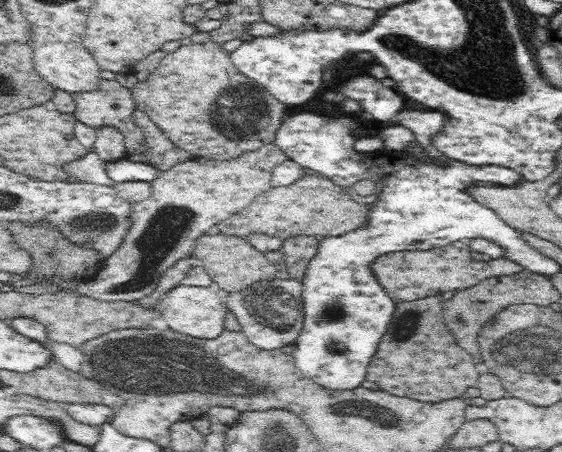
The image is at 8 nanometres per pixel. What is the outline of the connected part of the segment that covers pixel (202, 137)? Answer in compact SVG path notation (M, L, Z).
M212 41L181 45L168 52L146 82L136 83L131 89L138 110L144 111L174 144L187 150L194 159L228 160L272 143L280 120L287 115L287 106L256 83L242 78L232 66L229 54L218 46Z

